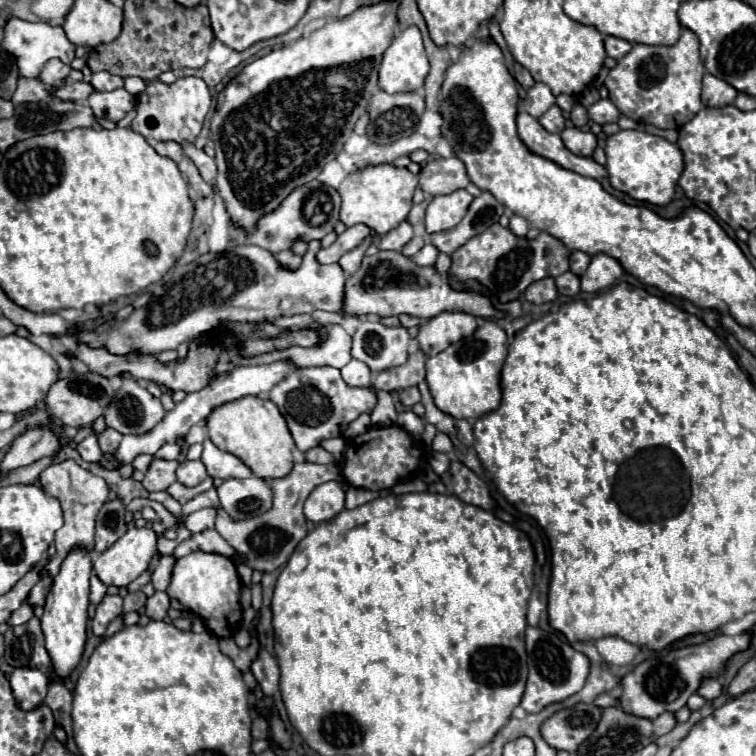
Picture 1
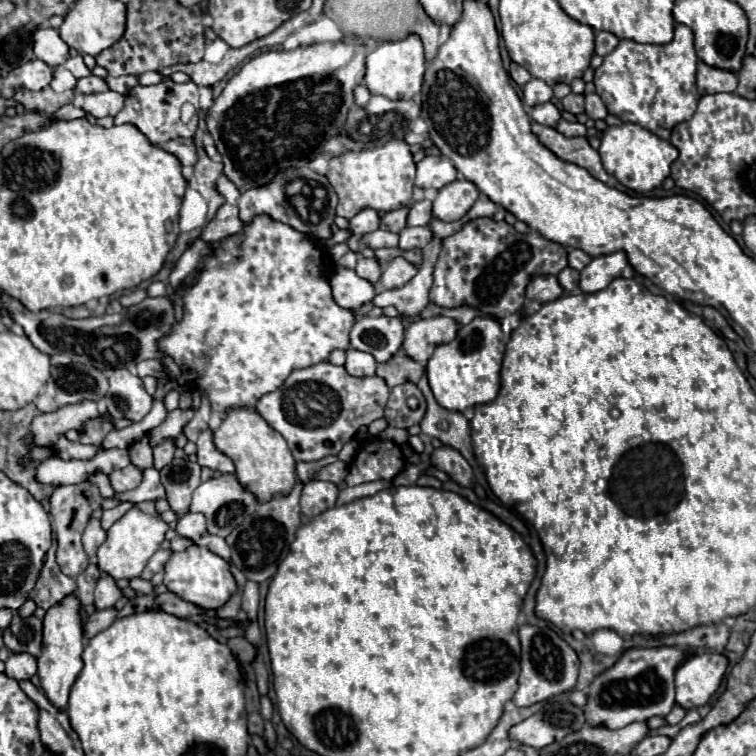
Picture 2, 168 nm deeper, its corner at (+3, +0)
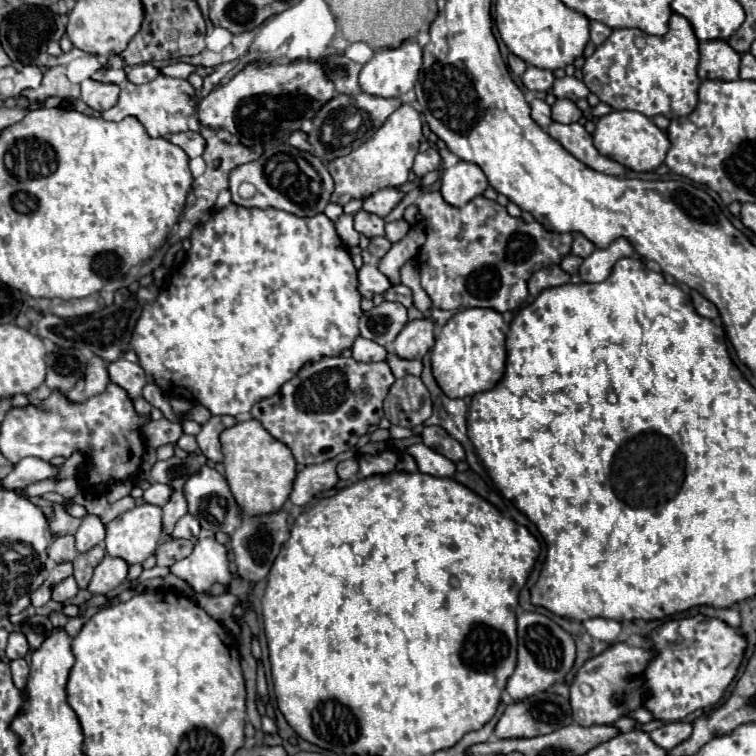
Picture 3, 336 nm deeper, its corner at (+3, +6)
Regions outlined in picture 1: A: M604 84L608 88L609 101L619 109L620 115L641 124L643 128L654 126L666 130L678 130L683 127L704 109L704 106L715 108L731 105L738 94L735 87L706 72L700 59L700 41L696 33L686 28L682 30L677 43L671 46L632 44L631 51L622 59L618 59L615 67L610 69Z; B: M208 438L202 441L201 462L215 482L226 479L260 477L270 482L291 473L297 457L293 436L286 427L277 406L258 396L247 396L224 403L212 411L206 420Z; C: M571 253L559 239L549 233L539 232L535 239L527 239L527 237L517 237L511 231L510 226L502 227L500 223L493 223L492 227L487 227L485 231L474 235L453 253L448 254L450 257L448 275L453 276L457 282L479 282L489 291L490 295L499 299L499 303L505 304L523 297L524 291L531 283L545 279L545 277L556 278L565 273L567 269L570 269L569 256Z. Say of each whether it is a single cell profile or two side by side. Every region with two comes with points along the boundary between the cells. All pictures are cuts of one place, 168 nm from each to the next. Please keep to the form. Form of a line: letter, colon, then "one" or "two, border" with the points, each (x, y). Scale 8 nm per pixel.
A: two, border (706, 72), (701, 79), (700, 93), (700, 100), (704, 105)
B: two, border (207, 438), (216, 446), (234, 454), (253, 475)
C: one

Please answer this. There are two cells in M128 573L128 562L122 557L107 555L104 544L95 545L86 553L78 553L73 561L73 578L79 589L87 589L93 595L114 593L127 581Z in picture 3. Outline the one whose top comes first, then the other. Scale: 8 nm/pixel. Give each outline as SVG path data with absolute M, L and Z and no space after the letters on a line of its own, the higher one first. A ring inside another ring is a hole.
M104 544L95 545L86 553L77 554L73 561L73 578L80 590L87 589L94 569L102 562L105 555L107 555L107 552Z
M105 555L102 562L96 566L87 590L93 595L108 595L117 591L121 583L127 581L129 564L122 557Z

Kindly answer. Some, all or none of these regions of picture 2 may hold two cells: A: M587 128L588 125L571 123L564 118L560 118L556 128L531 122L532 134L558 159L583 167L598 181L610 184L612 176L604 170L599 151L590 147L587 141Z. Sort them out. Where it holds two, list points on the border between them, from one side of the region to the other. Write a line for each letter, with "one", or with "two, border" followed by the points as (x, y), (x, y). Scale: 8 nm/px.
A: two, border (554, 128), (569, 137), (583, 136), (585, 138)

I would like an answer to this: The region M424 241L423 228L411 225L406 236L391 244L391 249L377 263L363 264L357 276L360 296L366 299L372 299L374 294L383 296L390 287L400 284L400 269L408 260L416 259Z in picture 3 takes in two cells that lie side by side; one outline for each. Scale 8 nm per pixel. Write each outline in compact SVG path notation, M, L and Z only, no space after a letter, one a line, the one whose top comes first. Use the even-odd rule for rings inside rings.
M411 225L406 236L402 240L391 244L391 249L383 257L377 259L378 270L386 275L393 285L400 284L400 269L408 260L416 259L424 241L423 228Z
M376 263L363 264L358 270L358 291L360 296L372 299L374 294L385 295L386 291L393 286L393 283L378 270Z

